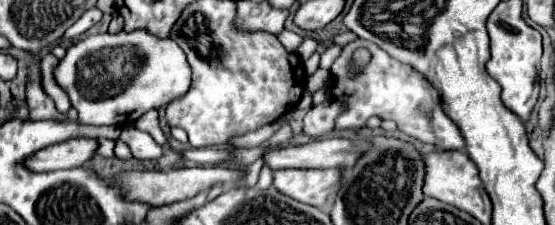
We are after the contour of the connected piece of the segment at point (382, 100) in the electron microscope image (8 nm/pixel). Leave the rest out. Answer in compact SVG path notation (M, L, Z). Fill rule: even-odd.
M362 38L348 42L342 48L342 54L332 64L332 74L334 74L332 94L336 100L346 102L346 112L338 116L336 130L360 128L360 126L366 126L368 118L380 116L382 120L394 120L404 134L418 138L420 142L432 144L438 150L464 150L466 148L460 128L454 122L450 122L450 118L442 110L442 102L434 86L410 64L404 64L392 58L390 54L380 50L374 42L362 40ZM360 46L372 52L372 62L370 66L366 66L366 70L354 74L354 70L350 68L350 58L352 58L352 52Z

